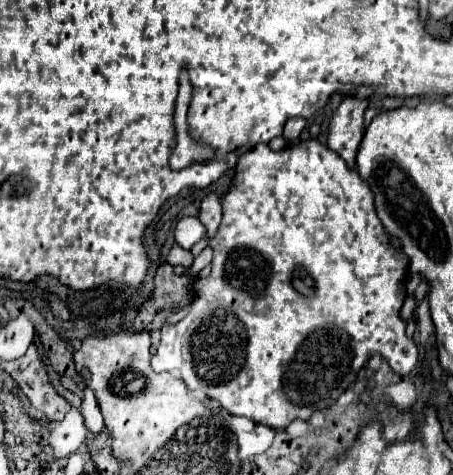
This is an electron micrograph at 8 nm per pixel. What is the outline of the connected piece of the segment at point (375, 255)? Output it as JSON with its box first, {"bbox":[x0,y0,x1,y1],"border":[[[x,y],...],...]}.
{"bbox":[152,139,418,429],"border":[[[306,139],[294,147],[286,147],[280,151],[272,151],[266,143],[262,143],[242,153],[236,163],[236,175],[226,195],[222,197],[222,223],[218,227],[218,233],[208,241],[208,247],[212,247],[214,251],[212,271],[208,277],[194,283],[190,313],[176,325],[162,325],[162,339],[152,359],[152,369],[156,373],[178,373],[190,391],[200,391],[206,397],[218,401],[228,413],[248,417],[272,429],[286,429],[294,419],[306,421],[314,411],[330,407],[348,389],[356,373],[374,353],[380,353],[398,375],[406,375],[414,369],[418,361],[418,349],[414,339],[406,337],[406,323],[400,317],[402,301],[406,297],[404,281],[408,275],[408,259],[400,243],[396,239],[390,239],[380,219],[376,217],[374,193],[370,191],[370,185],[358,175],[358,171],[350,169],[340,155],[330,151],[320,141]]]}

